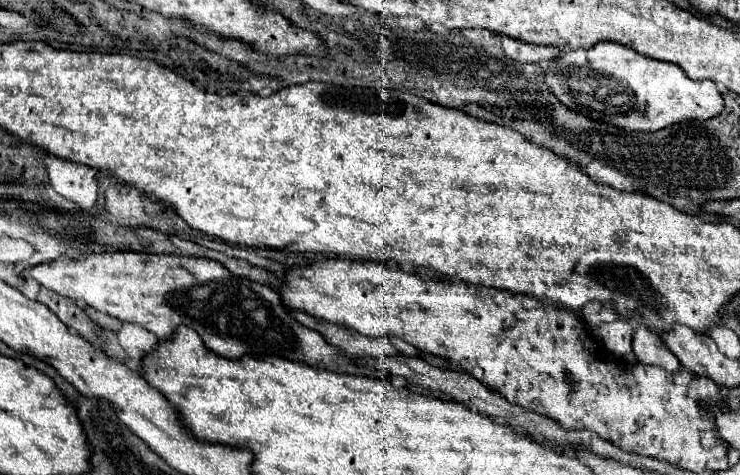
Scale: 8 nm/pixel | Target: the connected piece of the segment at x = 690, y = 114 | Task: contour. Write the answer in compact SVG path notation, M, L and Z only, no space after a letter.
M601 42L593 50L575 50L561 52L561 56L545 72L545 82L557 94L557 98L575 112L595 118L595 110L605 124L613 124L631 132L655 132L667 128L681 120L709 120L723 110L723 94L717 90L715 82L709 80L691 80L685 72L673 62L657 62L645 58L627 46L615 42Z

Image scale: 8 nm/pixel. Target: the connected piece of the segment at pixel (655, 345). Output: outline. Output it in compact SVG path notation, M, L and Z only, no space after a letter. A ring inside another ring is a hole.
M635 324L633 350L641 364L661 366L663 370L669 370L669 372L681 370L681 362L677 360L677 356L671 354L671 350L665 346L663 338L657 332L645 328L643 324Z

